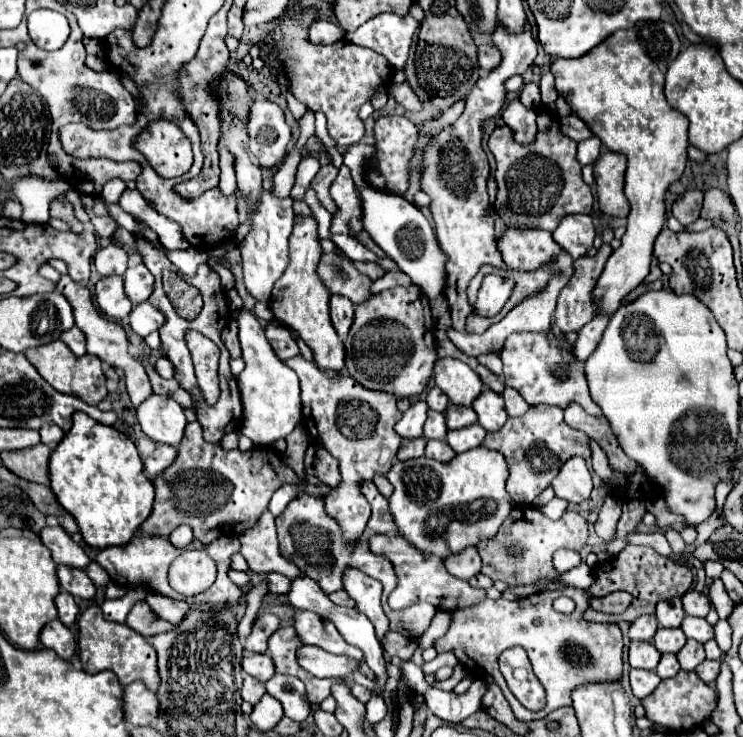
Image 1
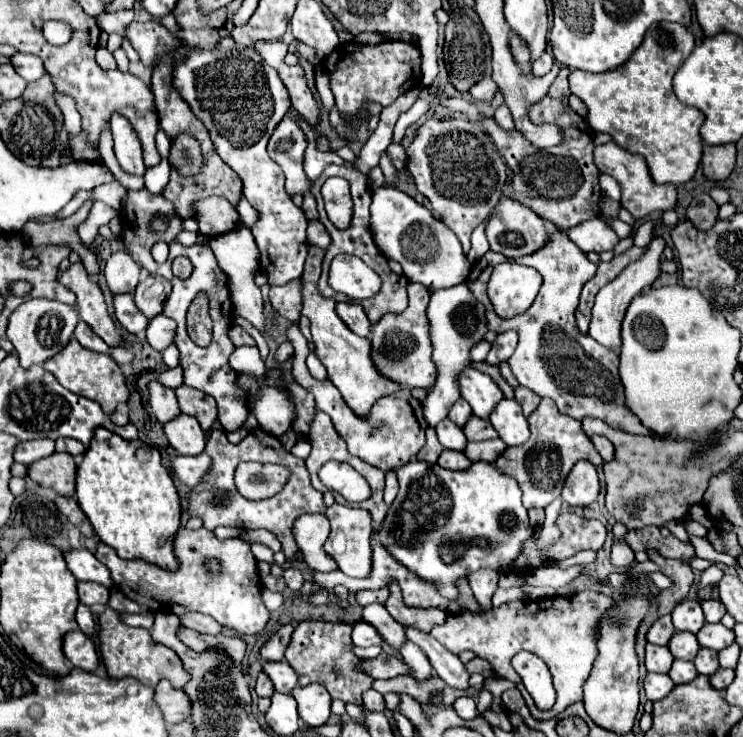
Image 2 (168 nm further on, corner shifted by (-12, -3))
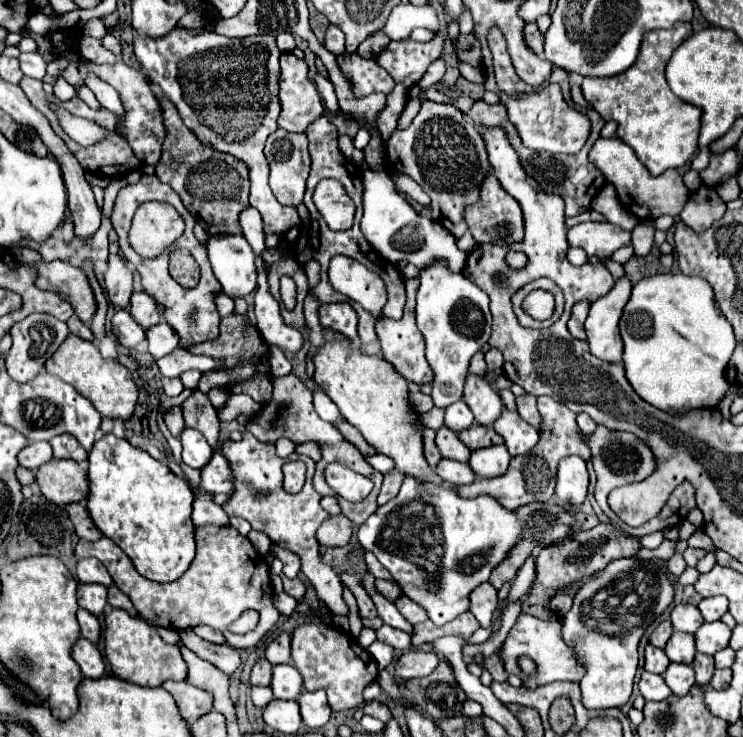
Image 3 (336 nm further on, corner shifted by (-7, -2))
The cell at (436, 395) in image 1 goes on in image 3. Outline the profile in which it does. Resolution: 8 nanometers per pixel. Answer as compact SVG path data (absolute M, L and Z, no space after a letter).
M457 401L453 405L447 407L447 413L445 413L445 425L455 431L455 433L461 433L463 429L469 429L473 423L473 413L471 409L467 407L465 401Z

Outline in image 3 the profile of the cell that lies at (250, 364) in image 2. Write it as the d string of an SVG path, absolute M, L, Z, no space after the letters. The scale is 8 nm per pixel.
M179 347L171 355L159 359L157 365L165 377L181 377L189 369L197 369L201 373L207 373L211 369L221 367L221 361L211 359L211 357L195 357L195 355L191 355Z

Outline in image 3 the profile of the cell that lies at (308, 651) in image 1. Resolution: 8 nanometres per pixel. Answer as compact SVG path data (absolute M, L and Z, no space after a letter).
M409 649L399 657L399 661L395 665L395 675L401 679L427 677L437 665L439 665L439 657L435 653Z

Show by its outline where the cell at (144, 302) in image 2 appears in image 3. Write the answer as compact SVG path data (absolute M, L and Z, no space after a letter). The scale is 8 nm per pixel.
M133 293L131 305L129 305L129 313L143 329L149 329L149 327L161 323L159 305L147 293Z

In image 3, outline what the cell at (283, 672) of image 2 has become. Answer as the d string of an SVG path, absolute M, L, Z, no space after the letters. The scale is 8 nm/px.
M275 665L271 691L277 699L297 699L303 691L303 679L293 665Z

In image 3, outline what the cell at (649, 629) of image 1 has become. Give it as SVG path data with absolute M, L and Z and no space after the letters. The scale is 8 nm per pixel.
M663 621L663 623L661 623L661 625L651 633L649 643L655 645L655 647L661 647L661 649L663 649L663 647L667 645L671 633L673 633L673 625L671 625L671 621Z

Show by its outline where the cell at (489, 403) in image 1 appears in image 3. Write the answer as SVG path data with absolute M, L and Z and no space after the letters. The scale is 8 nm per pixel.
M503 409L503 415L495 421L493 427L503 437L511 457L531 453L531 449L539 441L539 431L535 427L531 427L529 423L525 423L519 417L519 413L513 413L507 409Z

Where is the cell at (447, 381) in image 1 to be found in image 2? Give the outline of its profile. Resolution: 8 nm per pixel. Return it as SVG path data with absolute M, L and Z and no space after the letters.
M466 368L458 378L462 398L472 406L472 412L480 418L488 418L496 404L502 400L502 390L488 374L474 368Z

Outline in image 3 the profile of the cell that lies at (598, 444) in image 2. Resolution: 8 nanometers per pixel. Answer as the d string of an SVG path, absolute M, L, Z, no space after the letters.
M579 413L577 415L577 425L579 425L579 429L585 433L585 435L591 435L593 431L595 431L595 421L587 415L587 413Z

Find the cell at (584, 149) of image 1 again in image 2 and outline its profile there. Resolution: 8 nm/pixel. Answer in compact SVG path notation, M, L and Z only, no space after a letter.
M600 172L599 185L606 196L610 196L610 198L612 198L612 200L616 200L616 202L620 200L620 186L612 176L604 174L604 172Z

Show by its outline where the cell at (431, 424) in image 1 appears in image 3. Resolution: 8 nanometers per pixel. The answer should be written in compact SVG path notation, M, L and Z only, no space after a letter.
M441 427L437 431L437 439L435 441L437 441L437 447L439 447L439 451L441 451L441 455L445 459L453 459L453 461L461 461L461 463L469 461L471 451L467 449L467 445L463 445L463 441L451 429Z

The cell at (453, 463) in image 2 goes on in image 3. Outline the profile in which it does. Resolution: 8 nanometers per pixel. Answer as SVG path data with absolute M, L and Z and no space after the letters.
M441 459L435 473L449 485L471 485L471 481L475 481L475 473L471 471L471 467L459 461Z

